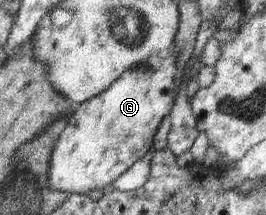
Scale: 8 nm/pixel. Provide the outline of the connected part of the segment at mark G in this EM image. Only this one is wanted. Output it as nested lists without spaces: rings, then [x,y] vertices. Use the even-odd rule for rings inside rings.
[[[172,49],[158,70],[137,68],[126,71],[107,91],[80,104],[77,111],[67,119],[64,130],[54,145],[47,176],[49,189],[64,194],[87,195],[91,191],[114,185],[153,146],[155,134],[163,120],[171,113],[175,101],[176,91],[173,86],[176,73],[177,66]]]

